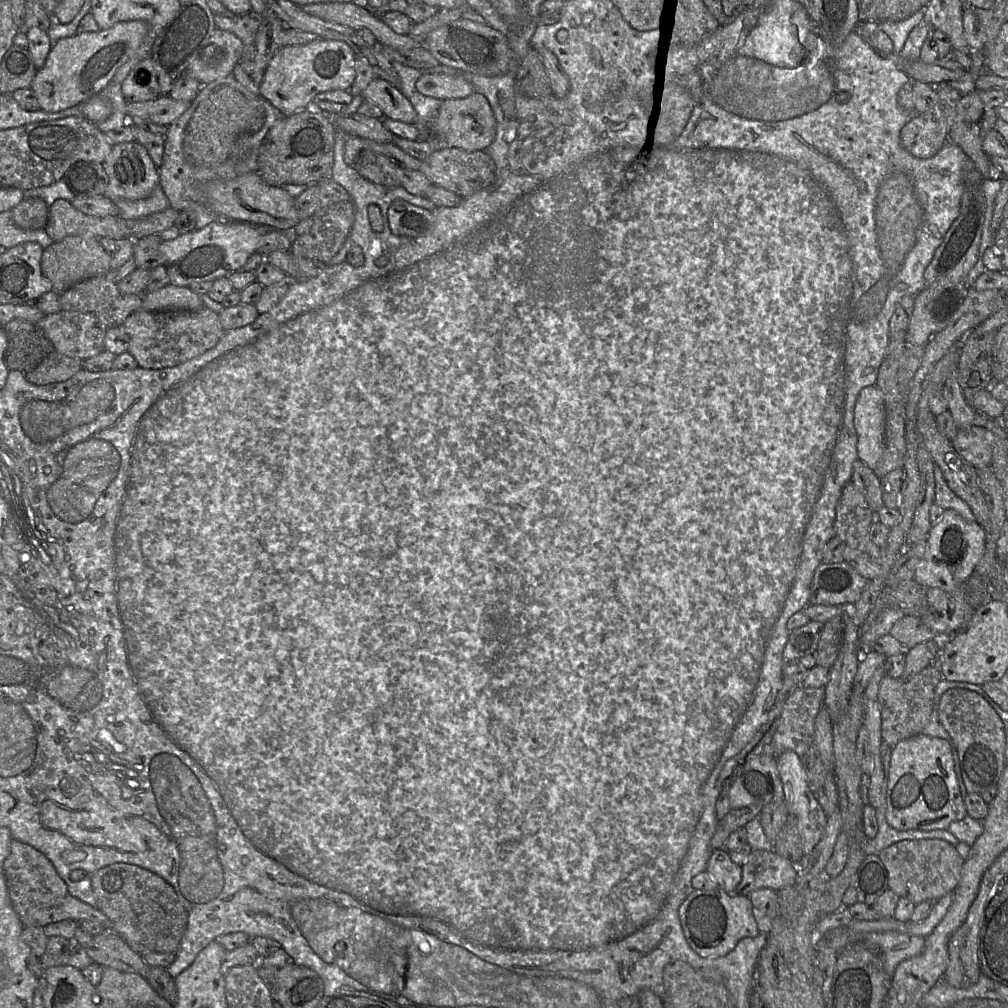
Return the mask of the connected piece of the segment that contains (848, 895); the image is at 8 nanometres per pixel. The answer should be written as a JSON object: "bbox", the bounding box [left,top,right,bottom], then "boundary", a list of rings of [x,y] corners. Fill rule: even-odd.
{"bbox":[842,854,888,907],"boundary":[[[868,854],[845,891],[842,903],[849,907],[855,903],[872,905],[888,886],[888,872],[877,855]]]}

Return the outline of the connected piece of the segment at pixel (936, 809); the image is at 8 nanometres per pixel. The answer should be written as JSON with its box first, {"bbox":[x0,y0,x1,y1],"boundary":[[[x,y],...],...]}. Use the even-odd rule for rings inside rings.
{"bbox":[886,733,967,831],"boundary":[[[920,733],[898,742],[891,751],[886,787],[886,819],[891,827],[900,831],[947,829],[951,822],[962,820],[967,815],[947,740]]]}

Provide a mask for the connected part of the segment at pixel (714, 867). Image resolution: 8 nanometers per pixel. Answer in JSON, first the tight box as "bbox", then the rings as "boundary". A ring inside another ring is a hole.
{"bbox":[707,849,742,894],"boundary":[[[713,849],[707,863],[707,871],[718,887],[728,894],[734,894],[742,874],[741,865],[733,863],[726,849]]]}

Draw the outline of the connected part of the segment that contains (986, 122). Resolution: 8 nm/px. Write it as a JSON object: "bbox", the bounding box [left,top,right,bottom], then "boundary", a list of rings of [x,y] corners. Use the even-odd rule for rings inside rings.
{"bbox":[948,90,998,179],"boundary":[[[974,90],[966,95],[962,95],[956,106],[956,113],[952,122],[948,140],[958,145],[964,153],[971,159],[984,179],[989,179],[989,160],[984,155],[982,140],[984,135],[994,129],[998,116],[996,109],[987,106],[979,97],[979,91]]]}

